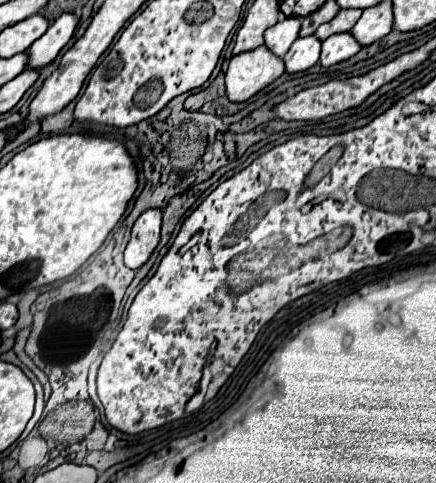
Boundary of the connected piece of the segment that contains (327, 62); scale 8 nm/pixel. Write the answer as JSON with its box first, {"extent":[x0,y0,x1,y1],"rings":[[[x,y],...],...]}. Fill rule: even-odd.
{"extent":[321,32,361,66],"rings":[[[339,32],[339,36],[329,36],[323,40],[323,50],[321,50],[321,64],[323,66],[333,66],[341,60],[351,58],[361,50],[361,44],[351,36],[351,32]]]}

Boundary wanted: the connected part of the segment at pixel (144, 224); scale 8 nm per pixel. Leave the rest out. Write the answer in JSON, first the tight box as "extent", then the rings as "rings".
{"extent":[125,208,163,270],"rings":[[[149,208],[135,220],[129,244],[125,248],[125,264],[129,268],[137,270],[141,264],[147,262],[147,258],[155,250],[159,242],[161,214],[163,214],[161,208]]]}

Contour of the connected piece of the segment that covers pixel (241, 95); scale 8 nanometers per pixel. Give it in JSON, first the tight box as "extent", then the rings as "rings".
{"extent":[225,44,283,102],"rings":[[[265,44],[253,52],[235,54],[225,72],[227,96],[233,102],[245,102],[275,78],[279,78],[283,72],[283,60],[267,52]]]}

